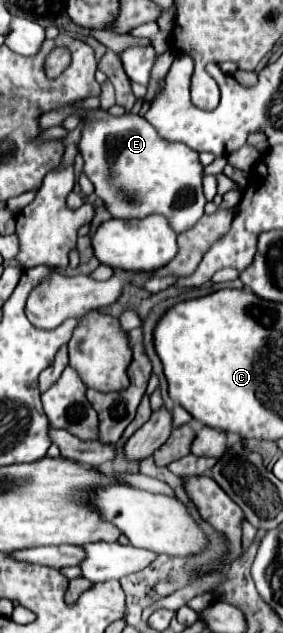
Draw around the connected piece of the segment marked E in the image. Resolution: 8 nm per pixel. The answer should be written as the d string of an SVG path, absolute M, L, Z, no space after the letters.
M80 110L78 114L86 120L78 144L84 158L82 172L94 184L96 196L104 202L112 218L140 220L160 214L176 234L182 234L204 216L208 202L202 192L204 166L196 150L180 142L164 140L154 126L138 114L112 116L106 110Z

